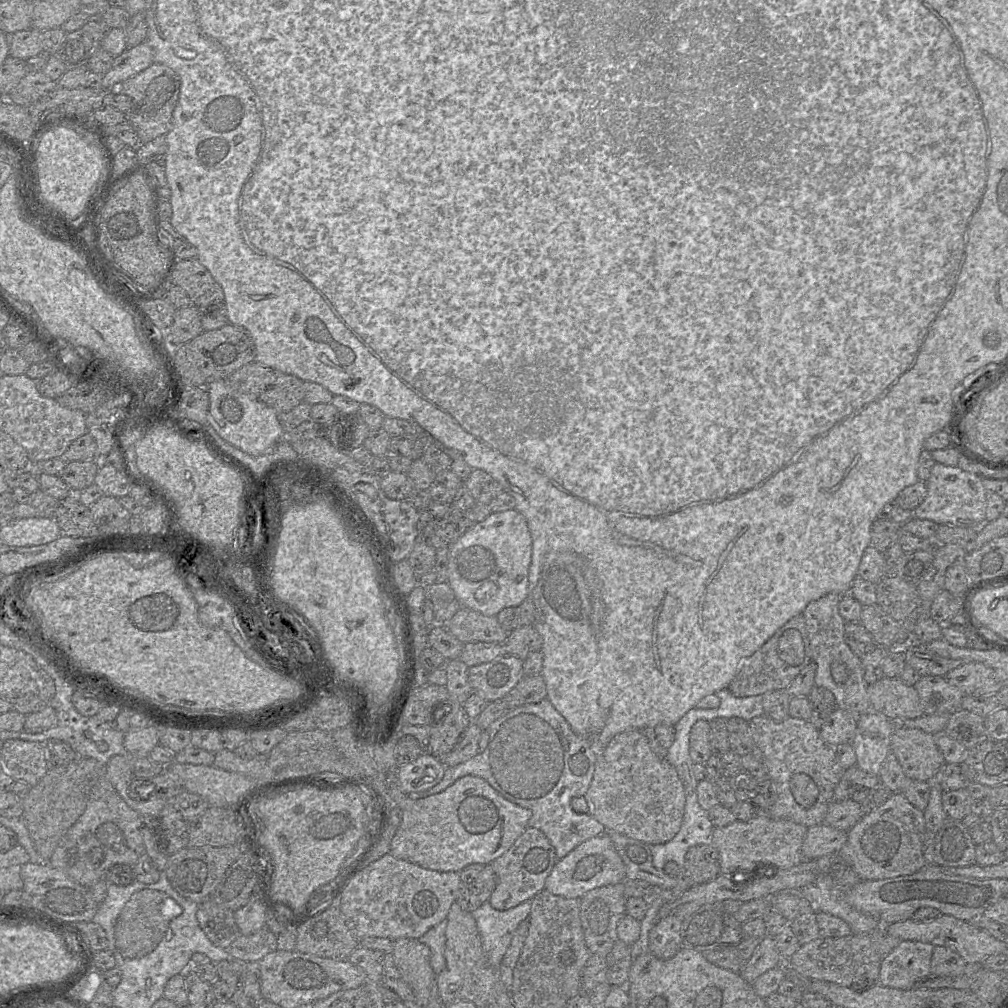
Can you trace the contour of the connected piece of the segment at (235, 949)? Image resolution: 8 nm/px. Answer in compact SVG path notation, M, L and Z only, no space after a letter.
M265 925L254 934L240 934L227 950L239 962L259 962L267 954L278 950L277 935Z

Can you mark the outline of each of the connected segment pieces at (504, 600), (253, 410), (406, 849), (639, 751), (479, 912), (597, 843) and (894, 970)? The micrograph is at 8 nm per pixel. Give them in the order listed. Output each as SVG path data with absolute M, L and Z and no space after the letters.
M515 508L490 512L483 521L472 524L449 547L448 584L461 607L470 608L485 616L496 616L506 607L518 607L527 598L531 557L532 537L525 517Z
M225 380L209 383L207 390L209 408L206 426L211 426L227 443L249 455L263 455L285 439L285 428L279 414L254 395L234 390Z
M464 776L445 790L427 797L408 796L400 802L401 822L389 853L423 868L460 872L471 864L490 865L528 827L531 811L503 797L480 777Z
M641 730L622 732L599 751L585 798L589 802L589 814L607 831L626 835L648 845L670 841L681 827L685 808L685 791L675 768L666 758L659 757L652 751Z
M487 901L471 913L477 924L484 954L491 966L500 966L515 931L528 918L530 908L531 901L525 901L514 908L498 911Z
M604 833L586 840L558 860L545 880L544 889L567 899L581 899L584 894L594 888L624 883L625 880L624 864L611 839Z
M903 940L881 959L879 983L883 986L910 989L931 974L934 946L930 943Z

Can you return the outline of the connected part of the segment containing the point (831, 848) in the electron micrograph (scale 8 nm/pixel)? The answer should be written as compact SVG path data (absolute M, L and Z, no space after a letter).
M826 823L807 828L801 853L803 859L818 859L837 853L847 840L847 831L839 830Z

